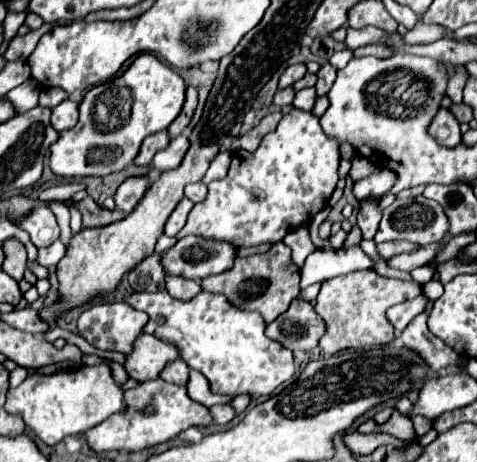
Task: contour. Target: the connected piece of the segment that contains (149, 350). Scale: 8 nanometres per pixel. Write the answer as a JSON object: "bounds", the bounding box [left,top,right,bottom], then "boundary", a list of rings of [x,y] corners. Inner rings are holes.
{"bounds":[124,334,178,382],"boundary":[[[142,334],[136,338],[136,344],[132,346],[132,352],[126,354],[124,370],[130,378],[144,382],[158,378],[160,370],[166,366],[168,360],[176,360],[178,350],[172,348],[172,344],[164,344],[162,340]]]}

